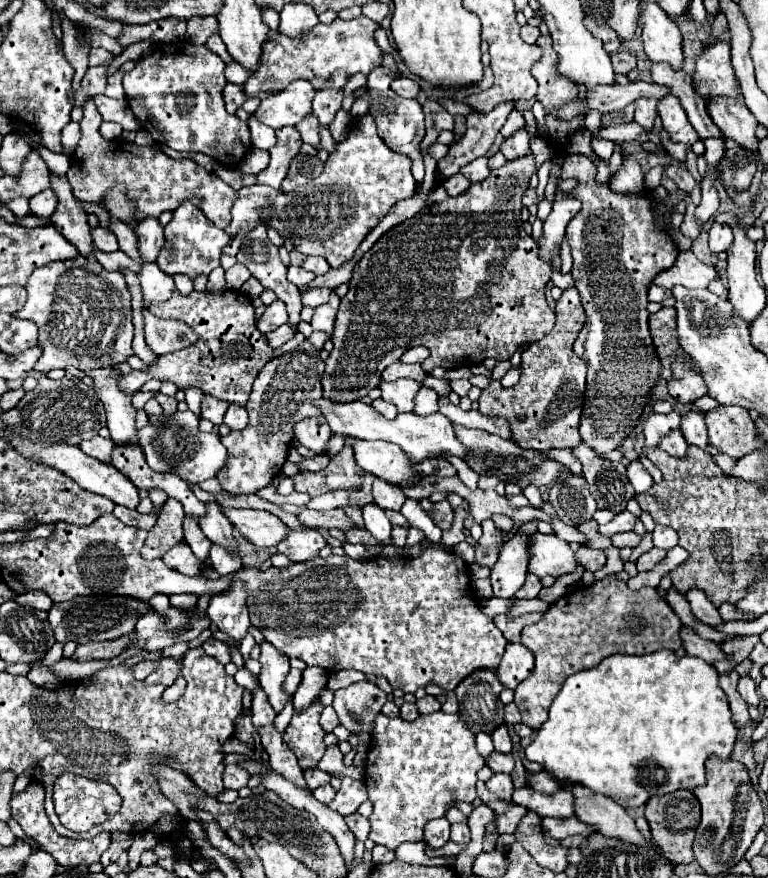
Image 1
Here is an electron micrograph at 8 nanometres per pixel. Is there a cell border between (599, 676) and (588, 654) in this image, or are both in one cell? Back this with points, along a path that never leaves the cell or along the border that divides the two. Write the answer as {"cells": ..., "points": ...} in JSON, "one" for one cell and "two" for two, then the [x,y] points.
{"cells":"two","points":[[552,704],[568,677],[588,669],[593,669],[604,659],[612,655],[642,656],[649,653]]}

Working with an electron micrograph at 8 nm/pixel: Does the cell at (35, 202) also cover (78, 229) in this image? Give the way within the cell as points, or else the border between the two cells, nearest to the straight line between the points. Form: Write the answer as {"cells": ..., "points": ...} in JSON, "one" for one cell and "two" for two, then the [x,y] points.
{"cells":"two","points":[[50,188],[52,191],[54,191],[56,197],[58,198],[58,206],[56,207],[54,214],[50,218]]}

